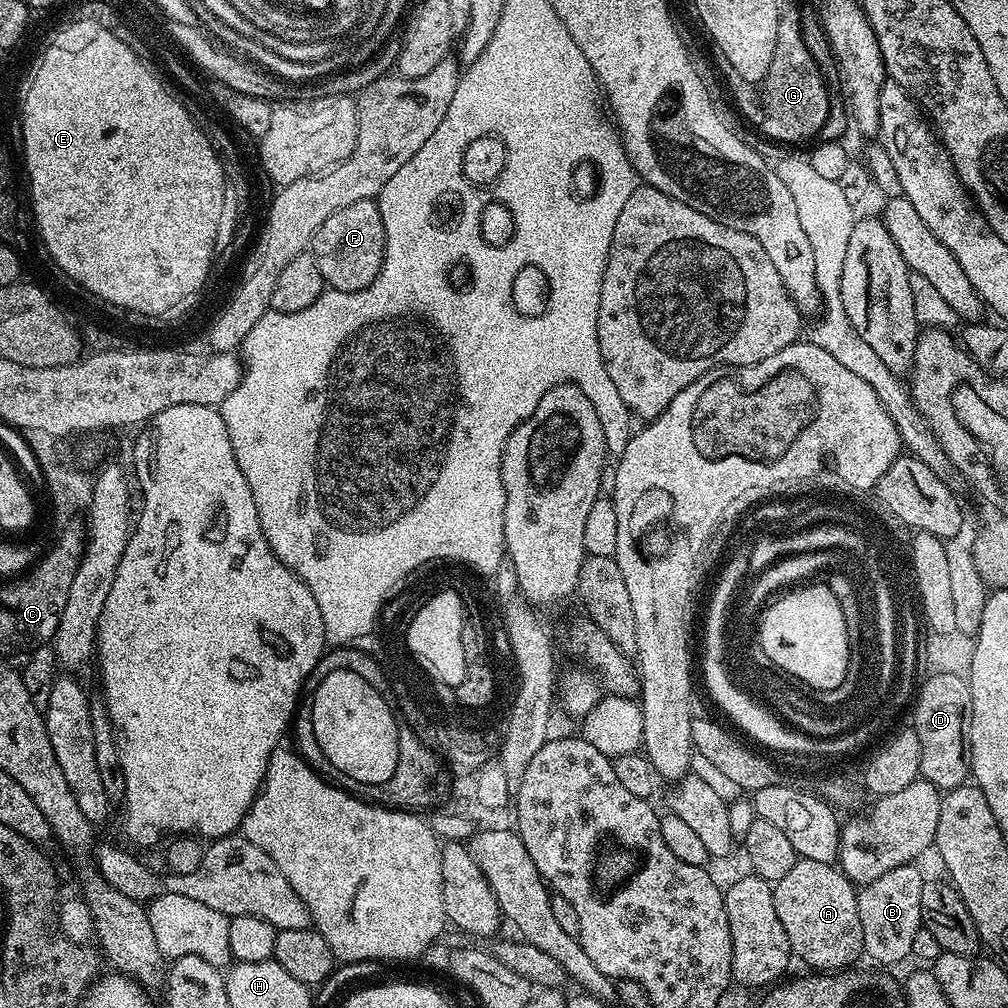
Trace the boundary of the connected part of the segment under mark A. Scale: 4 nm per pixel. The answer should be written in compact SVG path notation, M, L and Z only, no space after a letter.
M804 857L797 859L785 878L773 885L774 908L786 932L792 953L798 960L800 958L806 965L812 967L809 969L818 972L836 972L851 967L853 965L851 963L863 955L862 920L858 915L856 893L855 885L845 878L839 867Z

